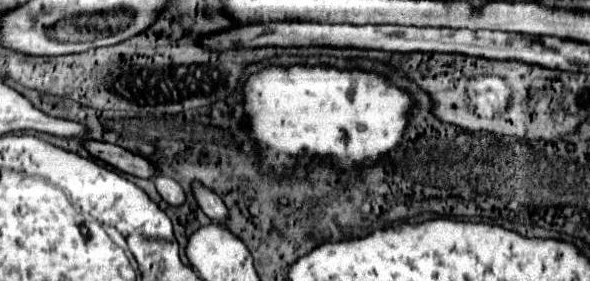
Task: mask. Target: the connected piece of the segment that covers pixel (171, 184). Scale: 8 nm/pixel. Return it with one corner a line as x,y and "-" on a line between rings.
158,175
154,179
154,183
156,183
156,189
158,189
158,193
162,195
162,199
166,203
170,203
170,205
184,203
184,191
182,191
182,187
174,179
170,179
166,175

